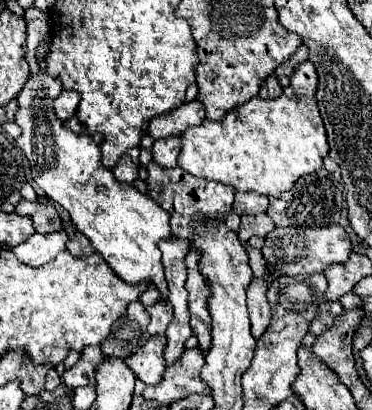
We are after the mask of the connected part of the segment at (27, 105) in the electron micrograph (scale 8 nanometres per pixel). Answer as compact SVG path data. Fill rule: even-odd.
M48 44L38 50L40 74L36 80L28 80L18 94L20 108L16 112L16 124L22 128L16 142L30 162L32 180L50 200L70 212L76 228L92 242L96 252L102 254L124 282L148 282L158 288L158 302L168 302L170 292L158 244L174 238L170 214L148 194L138 192L130 184L118 182L112 170L102 164L102 134L74 134L54 116L52 102L62 92L62 84L44 74L46 52Z

